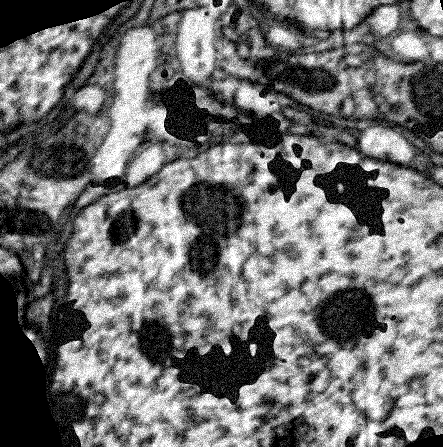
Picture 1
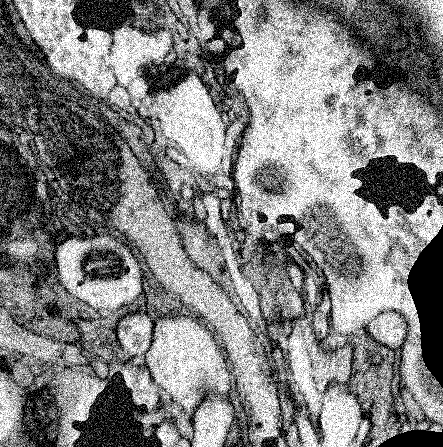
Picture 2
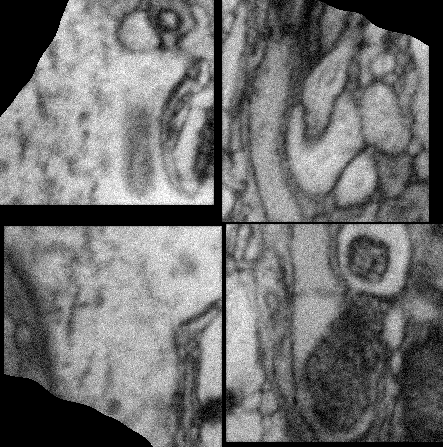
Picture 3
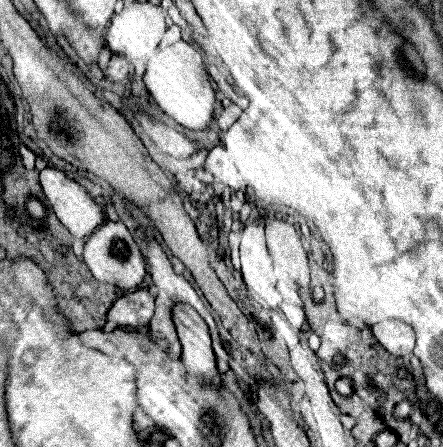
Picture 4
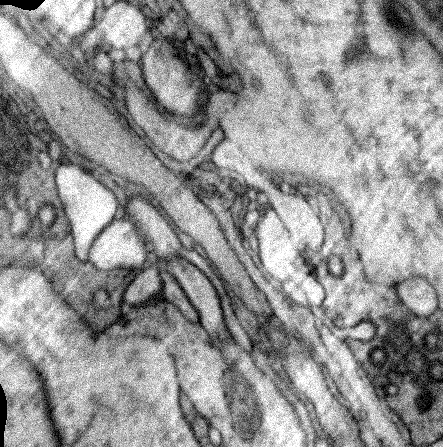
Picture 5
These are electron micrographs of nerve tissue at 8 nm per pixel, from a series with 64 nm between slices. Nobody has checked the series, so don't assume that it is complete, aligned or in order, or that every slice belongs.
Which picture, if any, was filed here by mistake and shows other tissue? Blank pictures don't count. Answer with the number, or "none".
1

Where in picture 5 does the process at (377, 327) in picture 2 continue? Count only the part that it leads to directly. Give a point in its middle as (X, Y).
(419, 296)

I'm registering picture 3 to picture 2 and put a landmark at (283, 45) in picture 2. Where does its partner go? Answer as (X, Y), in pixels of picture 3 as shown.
(112, 367)

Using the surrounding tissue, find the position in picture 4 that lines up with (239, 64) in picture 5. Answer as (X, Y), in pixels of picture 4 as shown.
(252, 90)

